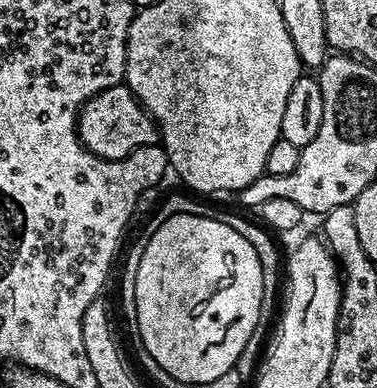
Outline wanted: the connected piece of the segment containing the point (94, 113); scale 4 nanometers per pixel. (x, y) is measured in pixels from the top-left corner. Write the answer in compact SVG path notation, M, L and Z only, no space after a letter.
M124 83L110 87L84 102L84 107L80 110L78 132L80 142L91 153L107 161L129 157L143 145L155 145L160 141L160 128L156 126L156 120L144 110L139 99Z

